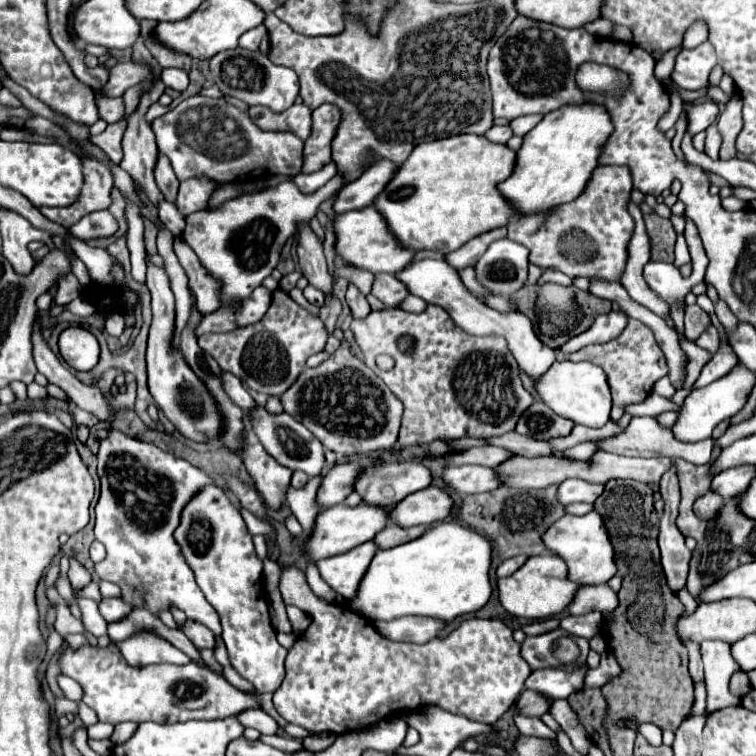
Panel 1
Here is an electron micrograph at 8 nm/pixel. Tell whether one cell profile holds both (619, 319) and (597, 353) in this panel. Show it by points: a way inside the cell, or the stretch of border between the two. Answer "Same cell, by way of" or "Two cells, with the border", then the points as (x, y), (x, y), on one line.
Two cells, with the border (558, 352), (573, 353), (591, 344), (610, 342), (611, 340), (618, 338), (623, 333), (623, 330), (625, 330), (625, 328), (628, 326), (630, 318)

